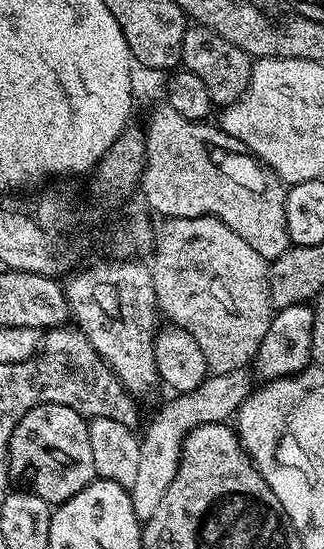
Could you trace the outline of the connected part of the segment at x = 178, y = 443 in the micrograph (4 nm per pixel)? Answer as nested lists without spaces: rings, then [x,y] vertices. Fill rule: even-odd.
[[[237,370],[227,374],[210,374],[194,390],[187,394],[174,396],[171,402],[163,404],[158,415],[150,422],[150,427],[140,438],[140,469],[136,475],[136,484],[129,487],[130,499],[139,522],[145,524],[156,512],[164,492],[168,492],[168,484],[176,480],[176,468],[182,455],[182,441],[192,428],[200,424],[226,422],[235,417],[236,411],[242,406],[242,401],[252,393],[249,373]]]

